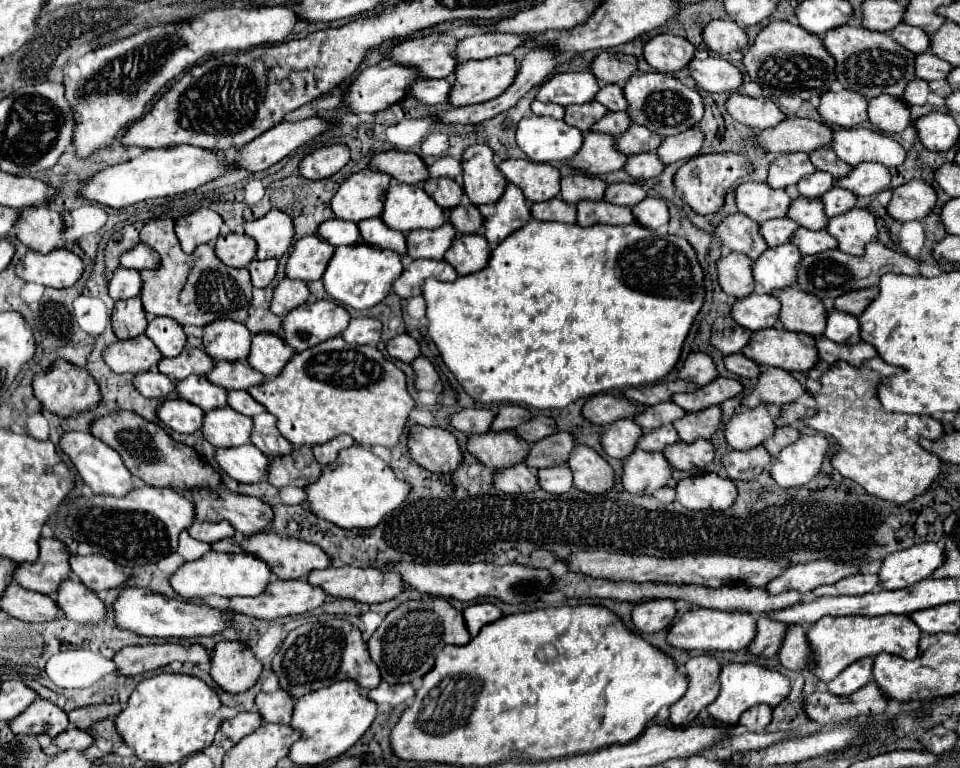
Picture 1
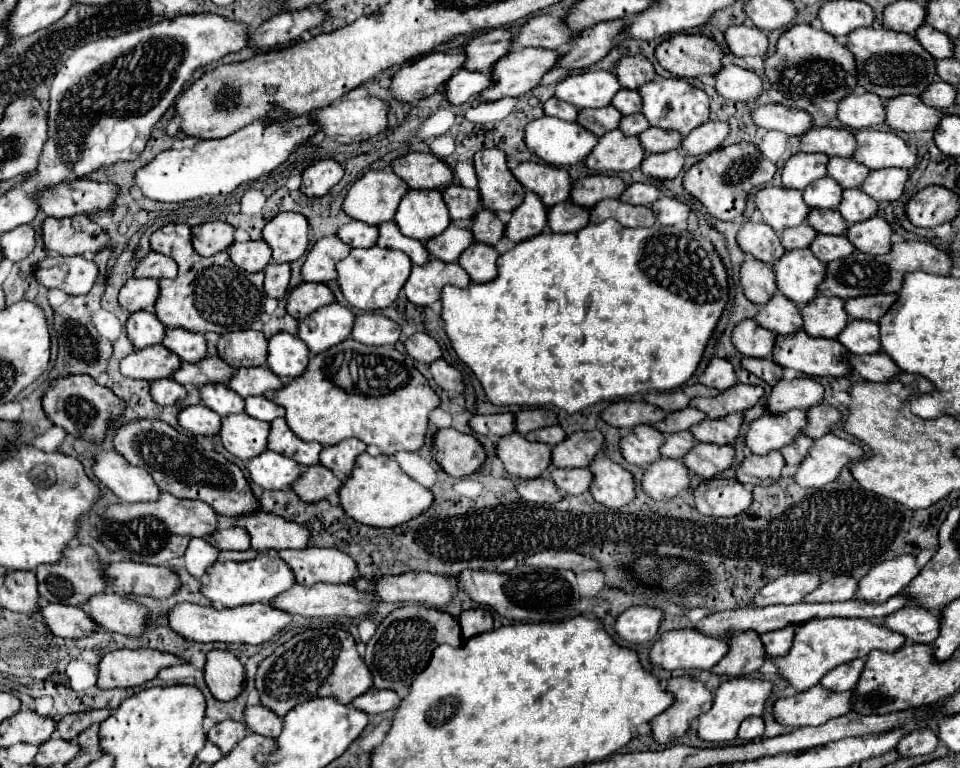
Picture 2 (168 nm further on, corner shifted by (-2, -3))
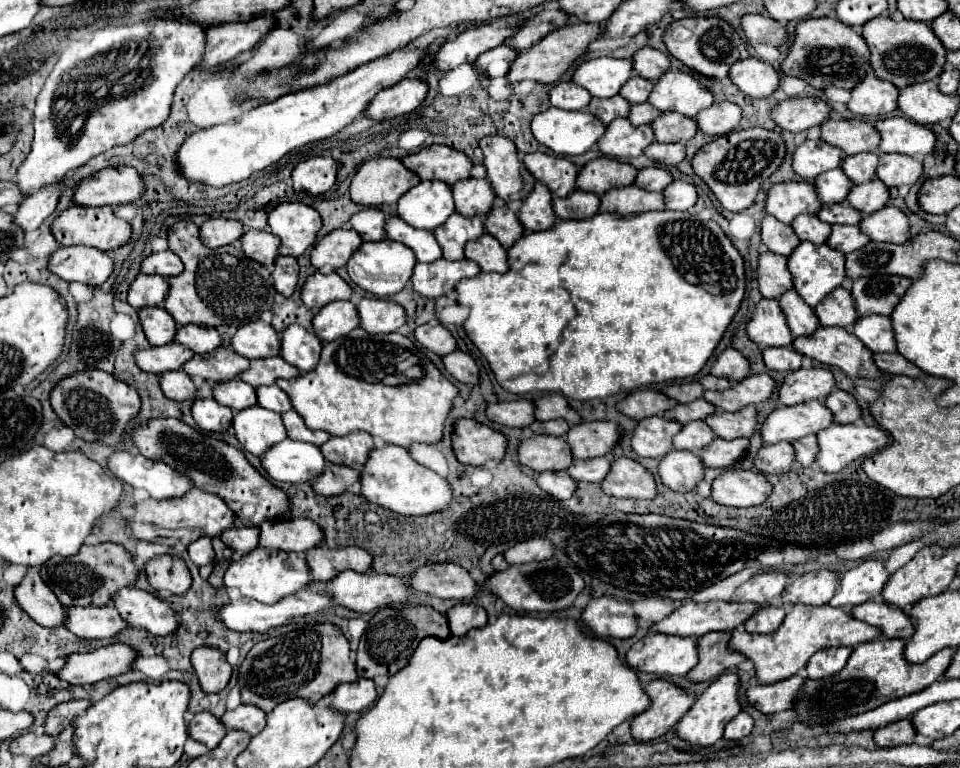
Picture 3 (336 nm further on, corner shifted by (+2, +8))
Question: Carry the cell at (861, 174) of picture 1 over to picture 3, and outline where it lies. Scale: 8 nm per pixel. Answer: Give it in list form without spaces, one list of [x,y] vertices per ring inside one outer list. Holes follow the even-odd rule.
[[[880,154],[876,178],[888,188],[910,186],[922,176],[922,164],[904,154]]]

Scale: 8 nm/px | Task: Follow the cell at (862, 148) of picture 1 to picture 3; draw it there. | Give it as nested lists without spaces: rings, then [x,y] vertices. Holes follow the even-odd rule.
[[[904,116],[880,118],[874,126],[880,134],[880,146],[878,146],[880,154],[886,152],[928,154],[936,144],[936,136],[932,134],[932,130],[912,120],[906,120]]]

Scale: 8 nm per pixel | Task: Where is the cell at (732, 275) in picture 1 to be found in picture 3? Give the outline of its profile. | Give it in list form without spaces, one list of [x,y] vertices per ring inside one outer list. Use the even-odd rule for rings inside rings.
[[[762,252],[758,258],[758,288],[764,298],[780,298],[792,288],[792,276],[786,268],[786,256]]]

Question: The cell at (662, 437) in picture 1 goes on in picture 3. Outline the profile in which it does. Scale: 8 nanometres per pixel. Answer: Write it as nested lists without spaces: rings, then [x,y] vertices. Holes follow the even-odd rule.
[[[694,420],[694,422],[682,426],[682,432],[678,432],[678,436],[674,436],[672,444],[676,450],[700,452],[704,446],[710,444],[710,440],[714,440],[714,432],[702,420]]]

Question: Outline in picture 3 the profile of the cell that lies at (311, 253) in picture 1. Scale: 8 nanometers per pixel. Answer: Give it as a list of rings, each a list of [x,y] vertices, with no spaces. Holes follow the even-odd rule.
[[[336,228],[334,232],[322,236],[314,244],[314,248],[310,252],[310,264],[318,270],[342,268],[342,266],[346,266],[348,258],[360,244],[362,244],[360,234],[356,234],[354,230],[348,230],[348,228]]]

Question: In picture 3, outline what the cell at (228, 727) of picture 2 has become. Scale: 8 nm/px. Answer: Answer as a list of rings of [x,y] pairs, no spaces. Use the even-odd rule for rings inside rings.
[[[210,712],[196,714],[194,720],[188,724],[188,730],[194,740],[206,744],[210,750],[216,748],[228,732],[228,728],[222,724],[222,720],[216,716],[210,716]]]

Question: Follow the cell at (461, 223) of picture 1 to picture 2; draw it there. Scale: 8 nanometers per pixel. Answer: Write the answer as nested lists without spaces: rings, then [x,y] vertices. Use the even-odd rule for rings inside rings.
[[[478,209],[478,215],[472,221],[474,239],[488,243],[488,245],[496,245],[500,241],[500,237],[504,235],[504,229],[506,229],[506,225],[492,211]]]

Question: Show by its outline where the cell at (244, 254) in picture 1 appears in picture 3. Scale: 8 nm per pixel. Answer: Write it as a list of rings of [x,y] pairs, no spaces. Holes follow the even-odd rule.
[[[248,230],[240,238],[242,252],[252,260],[258,260],[262,266],[272,266],[278,256],[278,238],[268,230]]]

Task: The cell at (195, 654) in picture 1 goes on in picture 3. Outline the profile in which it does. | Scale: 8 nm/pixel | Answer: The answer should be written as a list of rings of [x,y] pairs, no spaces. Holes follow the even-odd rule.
[[[108,644],[94,652],[68,656],[58,678],[68,684],[94,684],[130,672],[130,664],[134,664],[138,656],[140,654],[128,644]]]

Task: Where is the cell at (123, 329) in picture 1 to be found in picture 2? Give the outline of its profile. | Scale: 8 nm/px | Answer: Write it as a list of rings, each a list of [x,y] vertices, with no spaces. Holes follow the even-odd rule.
[[[136,311],[128,319],[128,337],[136,349],[158,345],[164,339],[166,327],[152,311]]]

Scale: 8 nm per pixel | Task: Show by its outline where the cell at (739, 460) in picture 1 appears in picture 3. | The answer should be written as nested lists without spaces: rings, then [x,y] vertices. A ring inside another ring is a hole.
[[[778,442],[772,446],[762,446],[754,458],[756,472],[764,474],[784,474],[794,462],[794,448],[788,442]]]

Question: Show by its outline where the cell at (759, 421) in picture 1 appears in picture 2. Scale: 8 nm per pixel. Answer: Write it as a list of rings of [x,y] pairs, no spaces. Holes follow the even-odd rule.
[[[788,411],[786,415],[762,415],[752,421],[746,433],[746,445],[756,455],[768,455],[790,445],[796,437],[802,435],[802,429],[808,425],[804,411]]]

